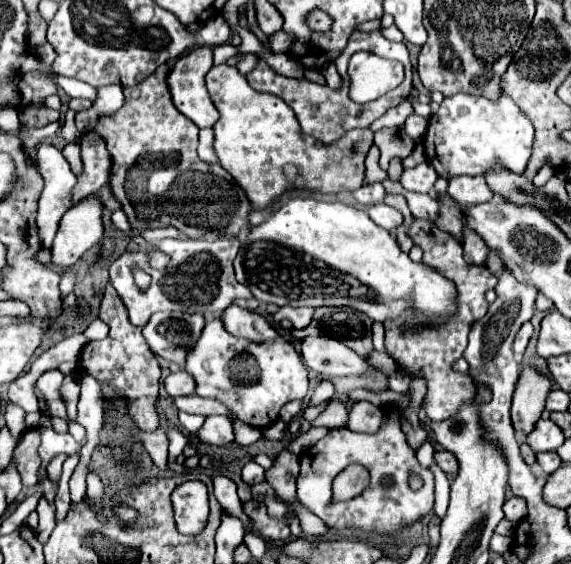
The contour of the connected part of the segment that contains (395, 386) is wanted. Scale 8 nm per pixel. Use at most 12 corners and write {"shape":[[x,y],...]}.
{"shape":[[403,373],[389,377],[389,387],[397,393],[407,393],[411,377]]}

